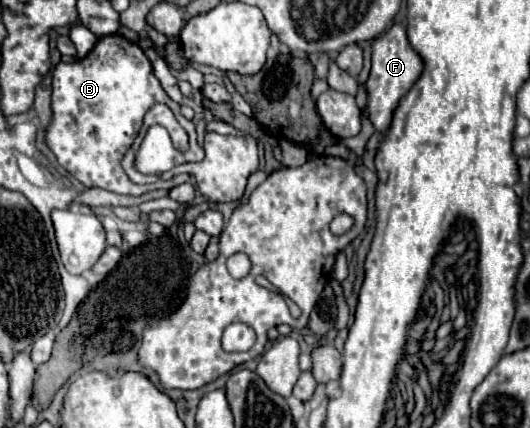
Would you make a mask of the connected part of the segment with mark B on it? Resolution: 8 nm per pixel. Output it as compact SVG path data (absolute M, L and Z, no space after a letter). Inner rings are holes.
M107 35L97 41L91 53L77 63L59 63L53 71L51 109L53 121L47 129L47 145L57 155L59 163L77 177L85 187L99 187L113 193L141 195L155 189L173 189L191 179L189 173L177 175L169 181L157 181L151 185L133 183L121 167L121 159L133 145L145 113L155 105L165 103L189 133L189 151L185 161L199 163L203 149L197 145L195 125L179 111L179 103L171 101L161 83L153 75L151 61L137 43L127 41L121 35Z

